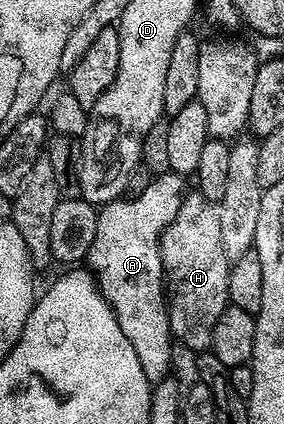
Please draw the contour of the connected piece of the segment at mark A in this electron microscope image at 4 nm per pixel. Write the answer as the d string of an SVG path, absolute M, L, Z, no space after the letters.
M158 174L139 196L133 199L122 196L115 202L104 203L97 212L95 240L87 259L88 269L95 275L97 287L115 312L119 328L123 328L123 336L131 340L131 348L135 348L135 356L139 356L139 364L143 364L143 372L151 384L162 382L171 374L169 365L173 362L175 339L169 327L165 269L161 263L161 231L171 224L171 220L175 220L175 212L179 212L181 201L187 193L185 182L186 179L180 174Z

